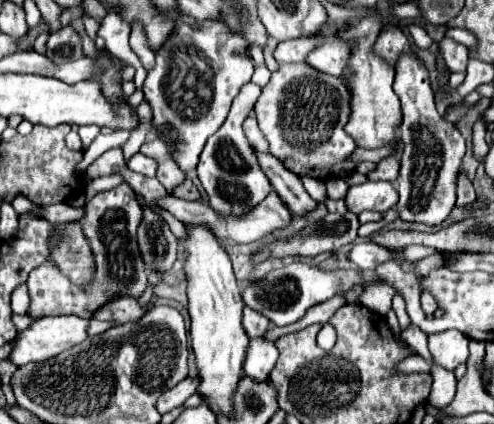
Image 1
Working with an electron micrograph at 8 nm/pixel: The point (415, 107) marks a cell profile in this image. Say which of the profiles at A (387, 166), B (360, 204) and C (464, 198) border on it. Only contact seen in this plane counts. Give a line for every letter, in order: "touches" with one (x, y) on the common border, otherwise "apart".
A: touches (399, 168)
B: touches (398, 195)
C: touches (455, 187)

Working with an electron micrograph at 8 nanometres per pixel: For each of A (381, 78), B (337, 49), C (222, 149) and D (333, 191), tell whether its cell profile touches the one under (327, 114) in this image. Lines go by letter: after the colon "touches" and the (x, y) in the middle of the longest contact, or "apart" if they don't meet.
A: touches (350, 112)
B: touches (321, 71)
C: touches (256, 101)
D: touches (333, 177)

